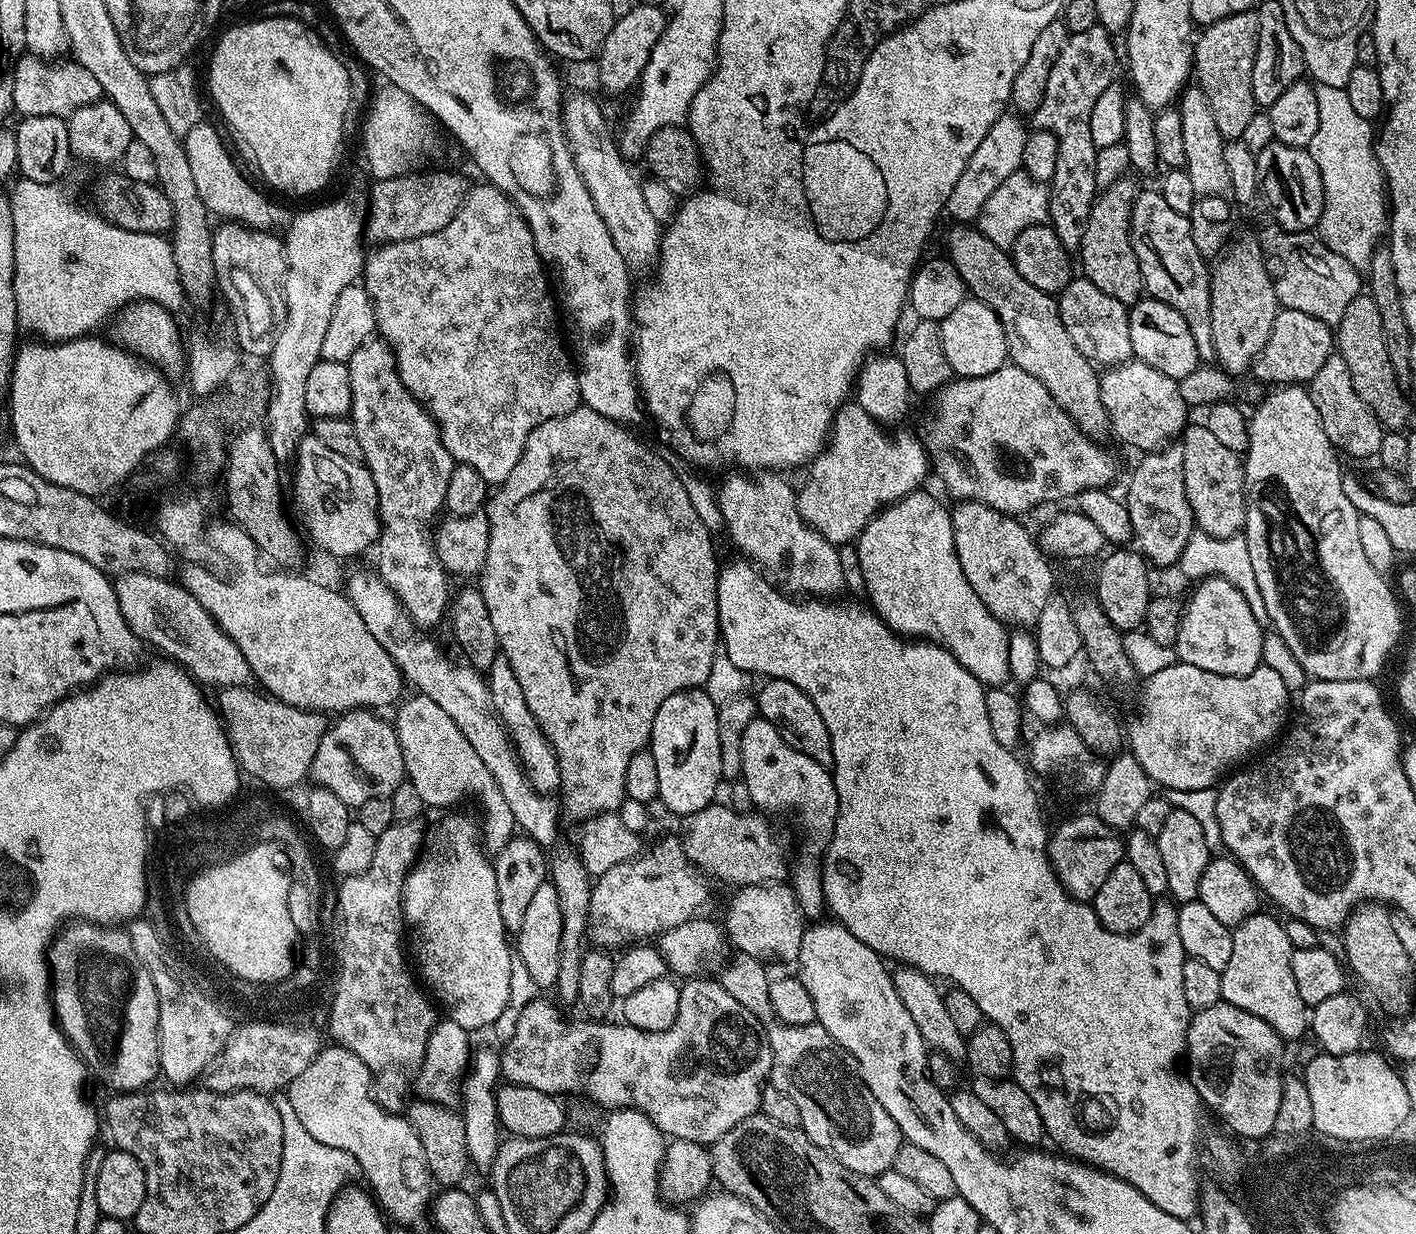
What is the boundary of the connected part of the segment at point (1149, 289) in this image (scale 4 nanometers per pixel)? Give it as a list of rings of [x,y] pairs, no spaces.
[[[1159,190],[1141,191],[1137,195],[1135,204],[1132,205],[1132,245],[1134,254],[1138,258],[1140,273],[1144,279],[1143,291],[1151,299],[1166,302],[1166,306],[1178,310],[1178,314],[1182,314],[1186,318],[1186,326],[1190,326],[1190,334],[1194,337],[1194,346],[1198,346],[1201,361],[1215,361],[1214,330],[1210,327],[1210,318],[1212,317],[1210,314],[1210,282],[1212,277],[1206,257],[1200,253],[1198,246],[1194,246],[1191,219],[1173,210],[1166,202],[1166,198],[1162,198]]]

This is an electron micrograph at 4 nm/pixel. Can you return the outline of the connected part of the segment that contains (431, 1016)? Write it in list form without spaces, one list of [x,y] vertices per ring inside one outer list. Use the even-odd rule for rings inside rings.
[[[419,819],[393,822],[383,834],[376,837],[376,849],[370,866],[366,866],[362,874],[343,877],[336,892],[336,993],[332,996],[328,1028],[339,1047],[362,1058],[362,1062],[372,1071],[374,1091],[380,1105],[386,1111],[397,1114],[403,1113],[409,1103],[426,1052],[428,1036],[438,1019],[438,1013],[432,1009],[433,1001],[426,995],[417,977],[408,973],[404,965],[406,952],[400,949],[400,940],[402,944],[402,933],[406,928],[402,907],[404,877],[416,863],[426,843],[426,828],[424,832],[420,823]]]

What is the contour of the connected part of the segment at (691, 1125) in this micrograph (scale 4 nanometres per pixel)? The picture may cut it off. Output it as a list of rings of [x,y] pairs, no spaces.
[[[692,978],[681,987],[678,1018],[674,1018],[674,1026],[670,1026],[665,1032],[644,1032],[640,1028],[635,1028],[633,1024],[623,1022],[608,1024],[609,1022],[593,1022],[588,1018],[583,1018],[584,1020],[580,1020],[568,1028],[567,1022],[560,1017],[559,1010],[561,1011],[561,1009],[555,1003],[552,1005],[550,1001],[543,1000],[543,998],[534,999],[522,1009],[518,1018],[518,1026],[514,1026],[514,1034],[503,1045],[504,1048],[500,1052],[500,1075],[507,1083],[534,1086],[534,1090],[542,1090],[555,1097],[559,1097],[560,1092],[581,1092],[582,1095],[597,1100],[604,1110],[635,1108],[637,1112],[646,1114],[646,1118],[650,1118],[654,1122],[654,1126],[658,1126],[658,1130],[664,1133],[665,1137],[711,1146],[734,1125],[760,1112],[760,1095],[765,1090],[766,1081],[772,1070],[772,1051],[765,1025],[763,1023],[760,1025],[760,1020],[756,1017],[759,1015],[753,1009],[742,1006],[742,1002],[730,998],[730,994],[726,994],[726,990],[720,983],[715,979],[710,979],[712,978]]]

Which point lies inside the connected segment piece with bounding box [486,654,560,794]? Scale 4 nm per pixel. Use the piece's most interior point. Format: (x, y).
(537, 756)

